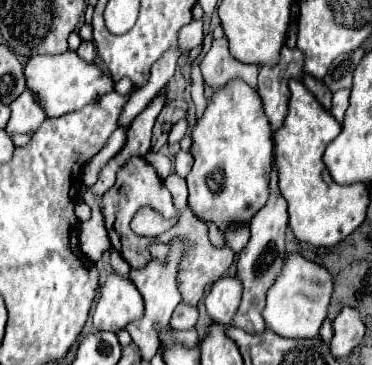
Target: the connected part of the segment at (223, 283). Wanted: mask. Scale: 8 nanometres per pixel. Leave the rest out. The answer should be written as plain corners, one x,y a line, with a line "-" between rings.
222,276
216,280
204,300
208,316
222,326
230,326
230,320
240,304
242,296
242,282
232,276

